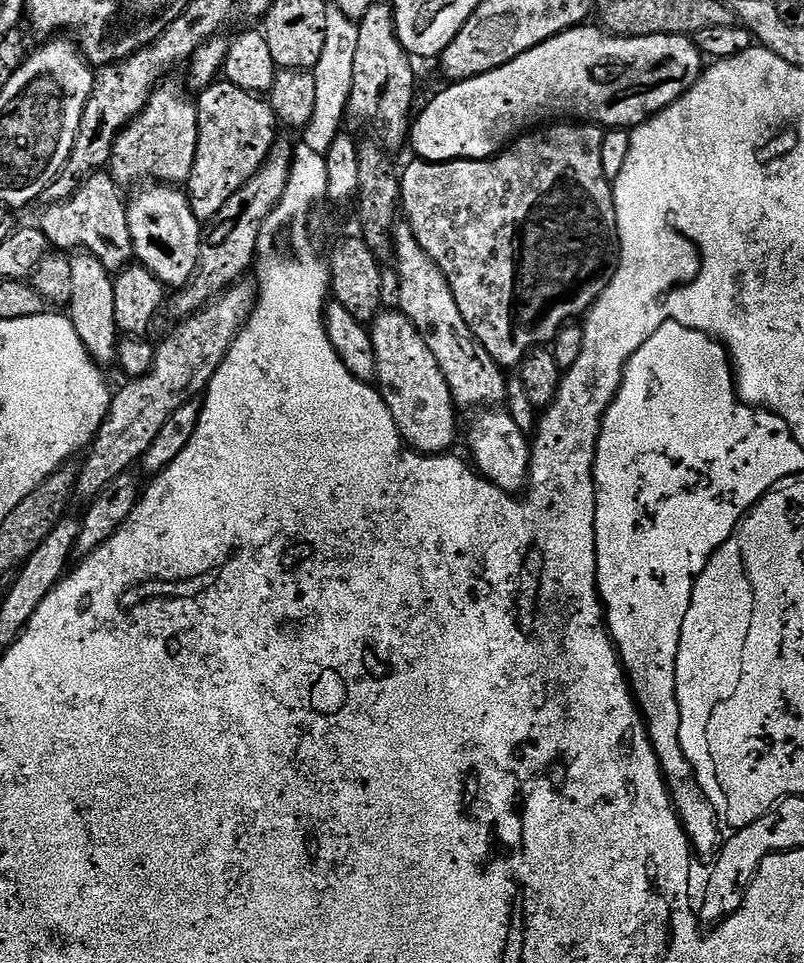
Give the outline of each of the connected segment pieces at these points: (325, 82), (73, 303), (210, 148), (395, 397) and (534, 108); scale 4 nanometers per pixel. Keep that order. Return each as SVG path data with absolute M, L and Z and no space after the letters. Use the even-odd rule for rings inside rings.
M335 6L329 7L326 20L326 41L322 55L312 71L315 74L314 83L317 85L317 104L310 123L302 132L302 142L310 150L327 155L334 138L341 133L350 98L353 90L355 51L358 50L359 25L342 14Z
M80 250L70 259L70 302L66 305L66 315L74 330L78 330L78 338L82 338L86 350L100 366L115 361L118 347L113 279L113 273L108 272L94 254Z
M215 82L199 93L198 150L186 195L201 222L212 222L226 202L263 166L278 139L278 121L267 99L227 82Z
M384 310L370 325L376 359L378 391L409 449L425 454L444 454L456 440L458 405L438 366L438 358L426 346L422 334L399 310Z
M585 22L579 28L566 30L526 50L526 54L518 54L518 58L506 62L506 66L444 86L448 88L442 89L421 110L420 117L419 112L415 117L410 128L410 148L416 151L419 159L429 160L431 164L447 160L487 160L497 155L517 134L549 118L575 118L580 122L595 122L608 130L631 130L645 120L651 120L662 109L669 108L696 85L702 71L702 57L689 37L666 34L613 36L603 27L591 28L590 25Z

